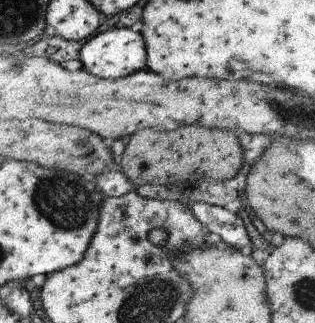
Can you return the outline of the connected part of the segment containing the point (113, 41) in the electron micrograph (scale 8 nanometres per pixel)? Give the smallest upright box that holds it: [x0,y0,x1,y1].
[81,28,149,80]

